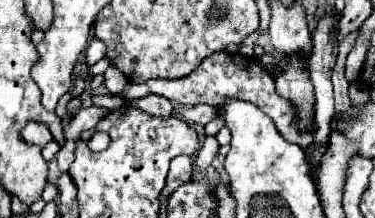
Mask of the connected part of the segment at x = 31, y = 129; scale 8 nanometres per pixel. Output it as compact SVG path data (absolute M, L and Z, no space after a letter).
M29 121L29 123L23 127L21 137L23 137L25 143L29 143L29 145L39 145L39 147L45 147L45 145L53 139L53 135L51 135L51 131L47 129L47 125L37 123L37 121Z

